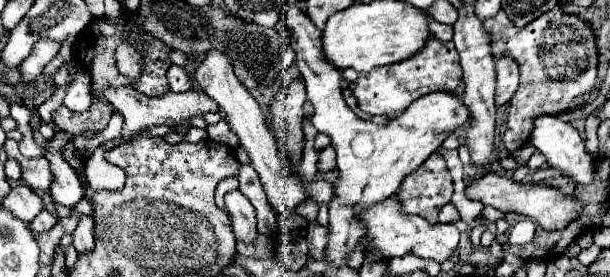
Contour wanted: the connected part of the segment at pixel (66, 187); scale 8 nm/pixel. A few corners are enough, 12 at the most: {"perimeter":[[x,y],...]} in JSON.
{"perimeter":[[59,130],[47,142],[53,202],[75,206],[83,198],[77,174],[63,158],[73,134]]}

